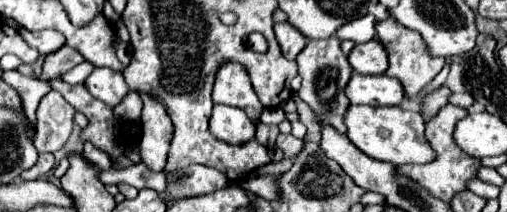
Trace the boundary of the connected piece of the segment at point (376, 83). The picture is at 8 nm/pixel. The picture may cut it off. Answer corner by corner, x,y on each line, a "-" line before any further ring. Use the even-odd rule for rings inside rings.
351,74
345,94
351,100
351,104
367,106
399,106
405,98
401,82
387,74
381,76

